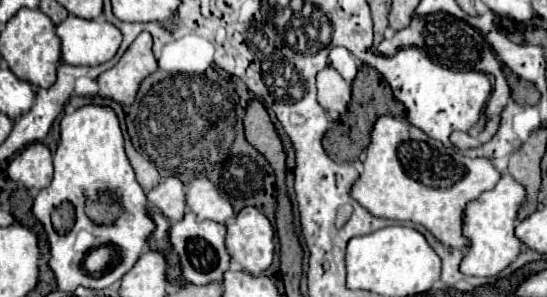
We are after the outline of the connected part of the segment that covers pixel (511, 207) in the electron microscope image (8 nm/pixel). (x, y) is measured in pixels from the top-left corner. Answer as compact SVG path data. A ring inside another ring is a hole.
M501 174L493 190L483 192L477 200L471 200L463 212L463 236L469 240L469 248L459 264L459 270L467 276L493 276L505 270L521 252L521 242L515 238L517 210L523 204L525 190L511 178L511 174Z

